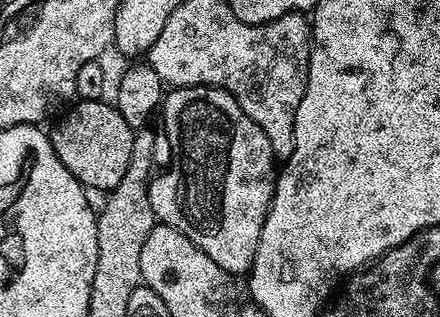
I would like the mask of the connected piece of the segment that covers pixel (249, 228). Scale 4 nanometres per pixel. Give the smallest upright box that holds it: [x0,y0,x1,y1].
[149,88,275,274]

